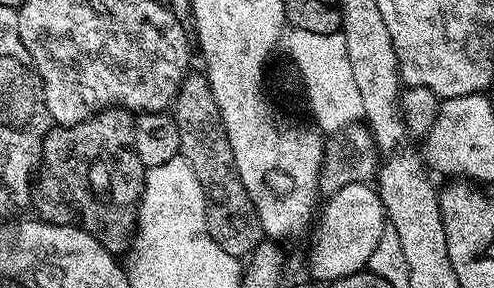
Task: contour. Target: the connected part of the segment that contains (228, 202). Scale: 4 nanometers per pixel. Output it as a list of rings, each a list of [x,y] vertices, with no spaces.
[[[186,75],[171,105],[171,115],[179,130],[180,155],[193,167],[195,178],[199,178],[201,183],[211,238],[215,238],[215,242],[223,246],[227,254],[245,258],[263,242],[261,223],[247,190],[243,190],[231,142],[227,142],[227,130],[221,121],[219,106],[215,106],[215,94],[211,94],[211,86],[204,75],[193,75]]]

